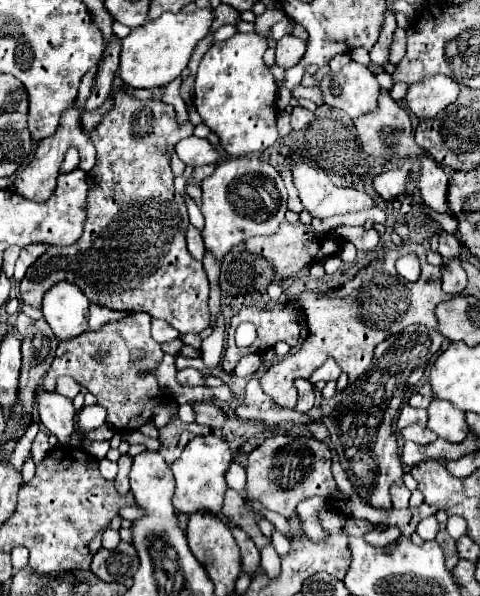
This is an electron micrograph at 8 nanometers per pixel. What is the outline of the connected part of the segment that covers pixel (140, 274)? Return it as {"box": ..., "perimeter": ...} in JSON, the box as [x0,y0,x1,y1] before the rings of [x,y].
{"box":[20,90,210,334],"perimeter":[[[114,90],[112,92],[112,98],[114,98],[114,106],[104,114],[104,118],[100,120],[100,124],[96,126],[94,130],[94,136],[90,136],[90,140],[94,142],[96,146],[96,164],[94,168],[90,170],[88,174],[88,184],[90,184],[90,192],[88,192],[88,218],[86,218],[86,228],[84,228],[84,234],[82,238],[78,240],[78,244],[74,246],[62,246],[62,248],[48,248],[26,272],[22,284],[20,284],[20,296],[22,296],[22,302],[24,304],[30,304],[30,306],[36,306],[40,308],[42,304],[42,296],[50,290],[50,286],[54,286],[56,282],[72,282],[76,286],[80,286],[80,290],[88,296],[90,302],[96,302],[96,304],[102,304],[102,306],[108,306],[112,310],[124,310],[124,312],[148,312],[152,318],[162,318],[166,320],[170,326],[174,326],[180,334],[186,334],[186,332],[202,332],[204,328],[208,328],[210,324],[210,314],[208,314],[208,292],[210,292],[210,286],[208,286],[208,278],[206,278],[206,272],[202,268],[202,262],[194,260],[186,248],[186,228],[188,228],[188,210],[186,210],[186,204],[184,204],[184,198],[174,190],[174,174],[170,170],[170,154],[176,146],[178,140],[190,136],[188,132],[192,130],[186,130],[184,126],[178,126],[176,124],[176,112],[174,112],[174,106],[170,104],[164,104],[160,100],[138,100],[134,96],[128,96],[124,90]]]}

